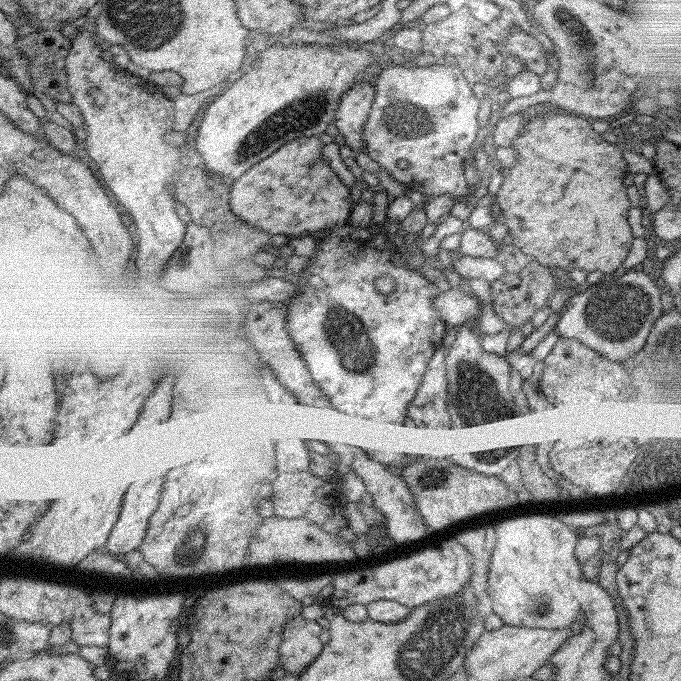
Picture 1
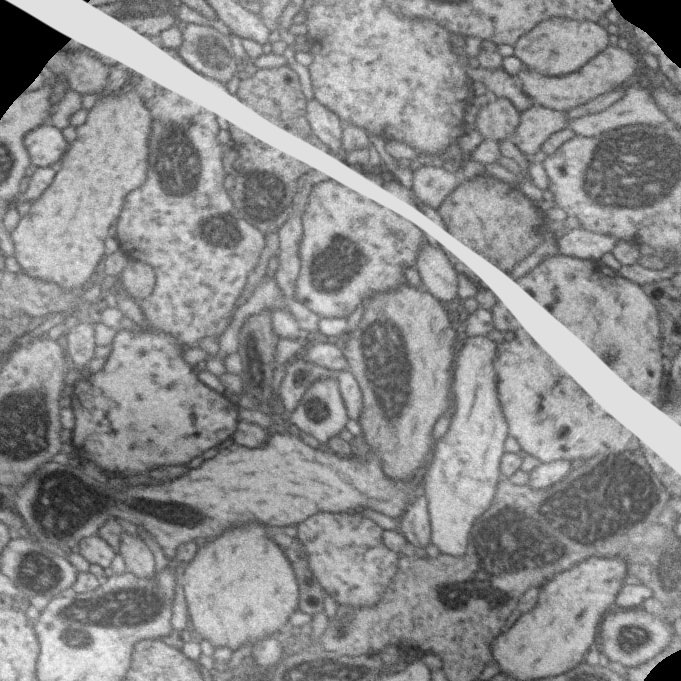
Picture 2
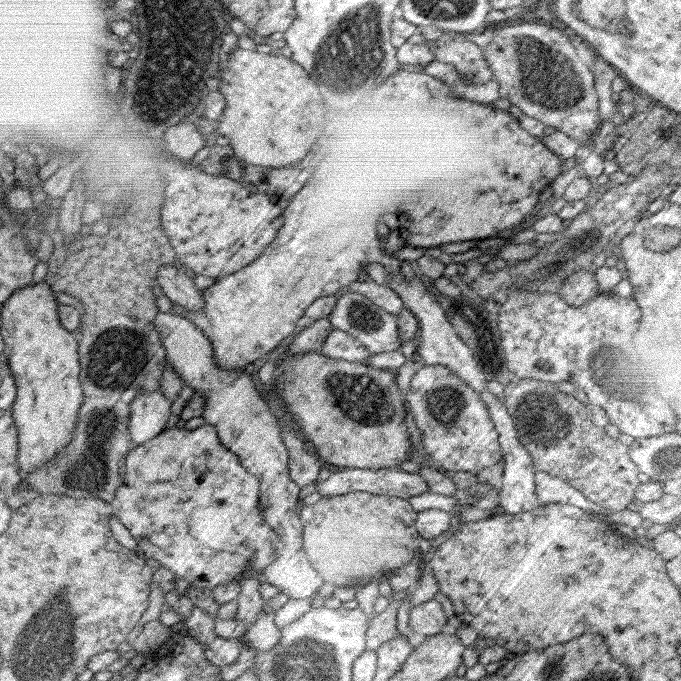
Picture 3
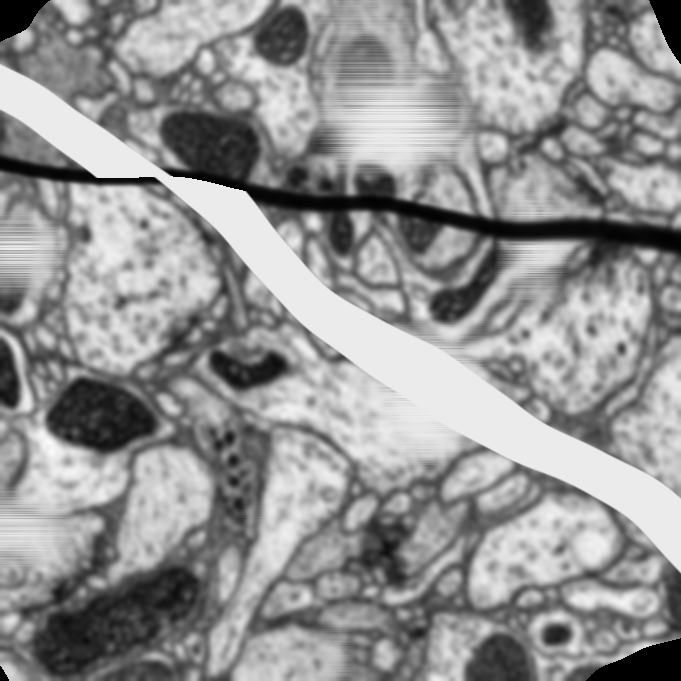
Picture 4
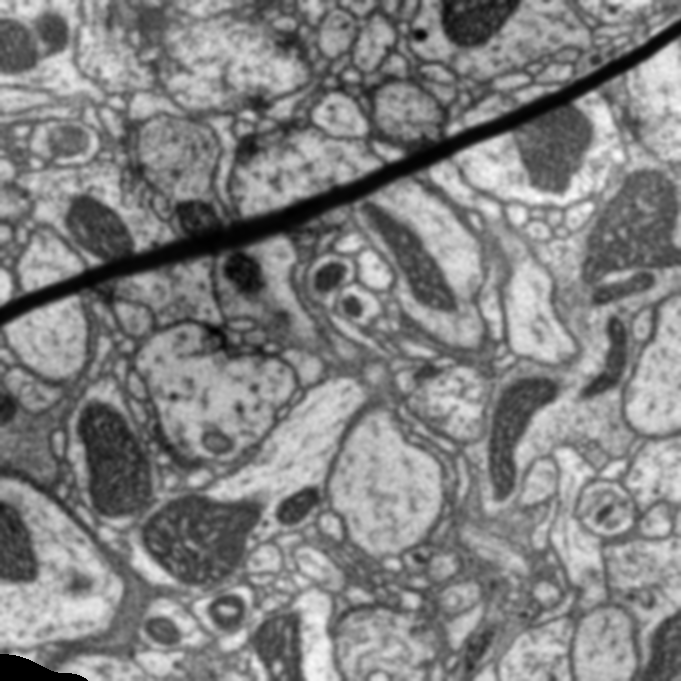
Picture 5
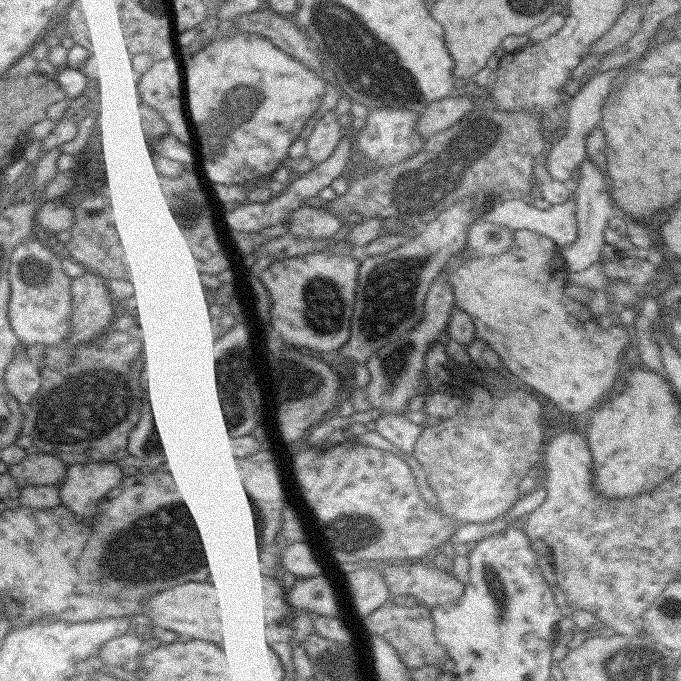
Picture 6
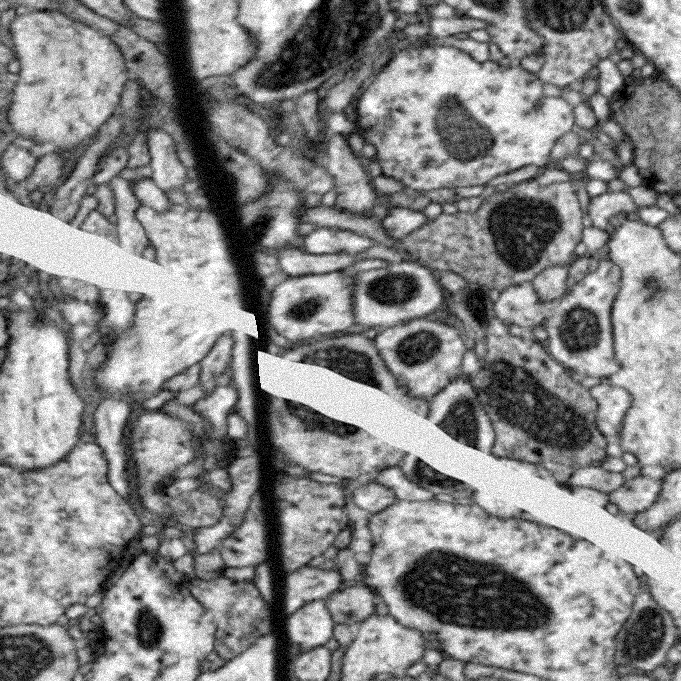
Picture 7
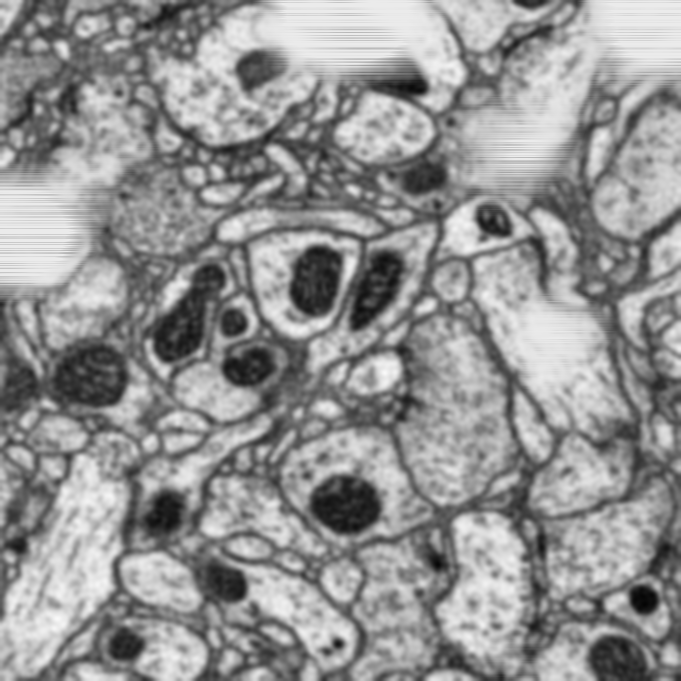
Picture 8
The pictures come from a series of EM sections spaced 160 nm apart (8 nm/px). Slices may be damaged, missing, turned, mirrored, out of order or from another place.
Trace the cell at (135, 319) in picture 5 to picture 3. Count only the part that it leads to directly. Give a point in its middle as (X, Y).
(579, 289)

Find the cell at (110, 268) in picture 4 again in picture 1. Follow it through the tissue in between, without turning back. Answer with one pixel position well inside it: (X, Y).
(426, 120)

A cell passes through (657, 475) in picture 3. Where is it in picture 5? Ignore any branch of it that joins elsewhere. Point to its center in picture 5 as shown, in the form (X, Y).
(67, 142)

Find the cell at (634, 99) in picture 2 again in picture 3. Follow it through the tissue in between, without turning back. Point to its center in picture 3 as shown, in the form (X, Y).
(365, 669)

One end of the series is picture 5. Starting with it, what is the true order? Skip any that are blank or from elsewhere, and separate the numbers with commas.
5, 2, 3, 4, 7, 6, 8, 1

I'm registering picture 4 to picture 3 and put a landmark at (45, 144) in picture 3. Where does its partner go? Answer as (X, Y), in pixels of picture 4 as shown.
(301, 671)

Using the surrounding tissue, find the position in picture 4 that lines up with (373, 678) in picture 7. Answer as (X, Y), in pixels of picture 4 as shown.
(644, 63)

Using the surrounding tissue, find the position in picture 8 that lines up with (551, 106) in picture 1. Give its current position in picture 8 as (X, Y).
(136, 34)

